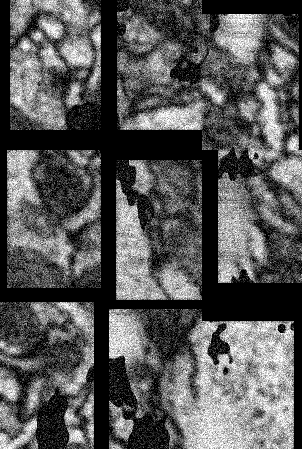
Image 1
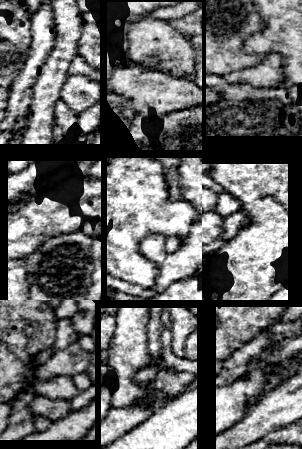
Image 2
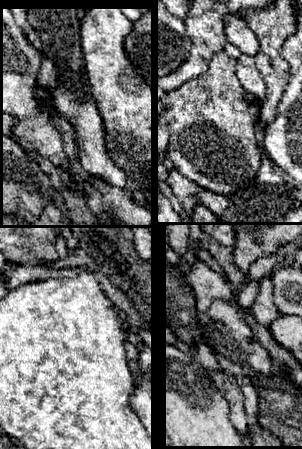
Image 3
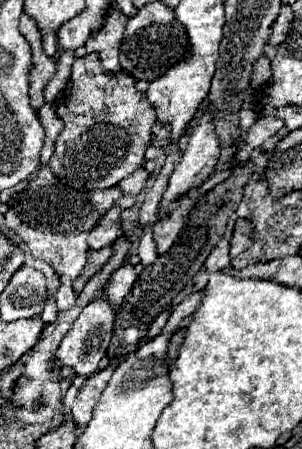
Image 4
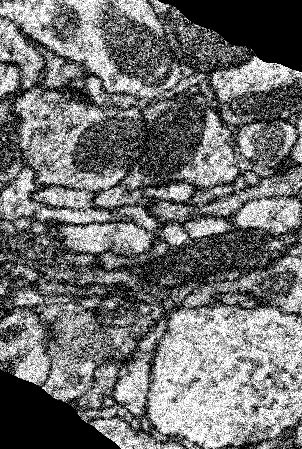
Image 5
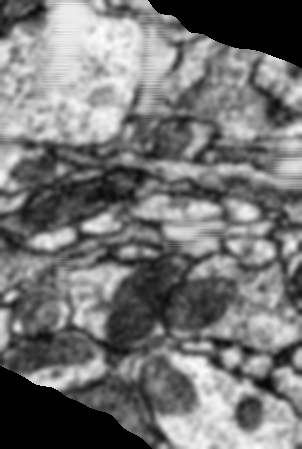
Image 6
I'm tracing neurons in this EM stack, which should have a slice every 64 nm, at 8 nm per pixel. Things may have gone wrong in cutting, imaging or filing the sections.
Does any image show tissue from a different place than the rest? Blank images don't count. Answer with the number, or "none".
2

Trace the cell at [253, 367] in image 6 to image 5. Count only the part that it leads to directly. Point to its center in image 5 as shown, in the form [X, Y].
[60, 72]

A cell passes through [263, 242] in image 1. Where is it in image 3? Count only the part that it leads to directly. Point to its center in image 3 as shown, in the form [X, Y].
[251, 393]

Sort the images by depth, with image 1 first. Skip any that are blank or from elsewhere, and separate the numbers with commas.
1, 3, 4, 5, 6

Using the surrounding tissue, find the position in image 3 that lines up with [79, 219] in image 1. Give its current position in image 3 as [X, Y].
[179, 78]

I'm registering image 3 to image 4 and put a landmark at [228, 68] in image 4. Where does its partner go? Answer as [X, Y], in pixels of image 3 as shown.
[76, 76]

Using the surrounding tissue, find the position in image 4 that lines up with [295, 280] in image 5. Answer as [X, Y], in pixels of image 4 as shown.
[140, 378]

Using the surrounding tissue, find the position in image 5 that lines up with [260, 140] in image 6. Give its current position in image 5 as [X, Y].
[38, 303]

